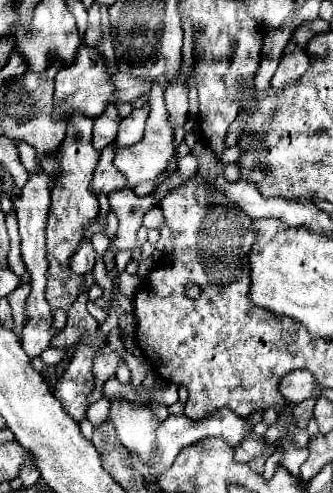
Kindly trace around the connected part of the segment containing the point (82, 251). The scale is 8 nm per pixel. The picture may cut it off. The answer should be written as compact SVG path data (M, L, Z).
M83 242L71 258L71 272L83 276L83 274L91 272L93 264L95 264L95 250L93 250L91 242Z

